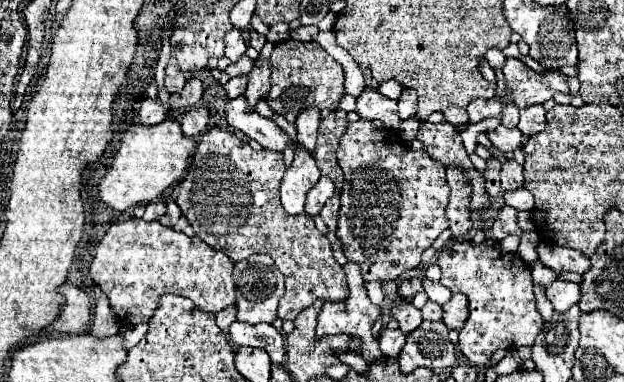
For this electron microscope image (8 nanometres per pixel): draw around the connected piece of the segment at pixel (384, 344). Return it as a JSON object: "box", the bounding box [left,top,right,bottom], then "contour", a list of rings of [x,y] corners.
{"box":[379,329,405,357],"contour":[[[383,329],[379,335],[379,347],[385,357],[397,357],[405,345],[405,335],[399,329]]]}

